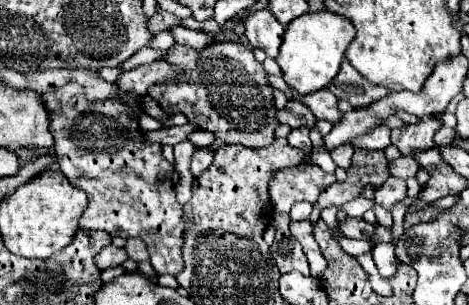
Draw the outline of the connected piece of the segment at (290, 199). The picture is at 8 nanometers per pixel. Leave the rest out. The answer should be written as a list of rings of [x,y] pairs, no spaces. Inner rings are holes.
[[[298,165],[294,169],[282,169],[270,181],[270,197],[272,205],[278,213],[290,213],[290,207],[300,201],[314,203],[324,187],[336,181],[334,175],[324,173],[318,165]]]

